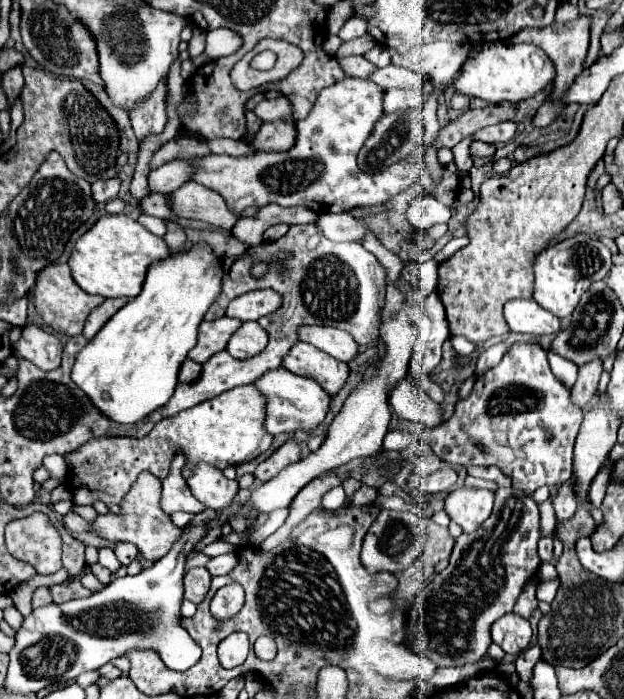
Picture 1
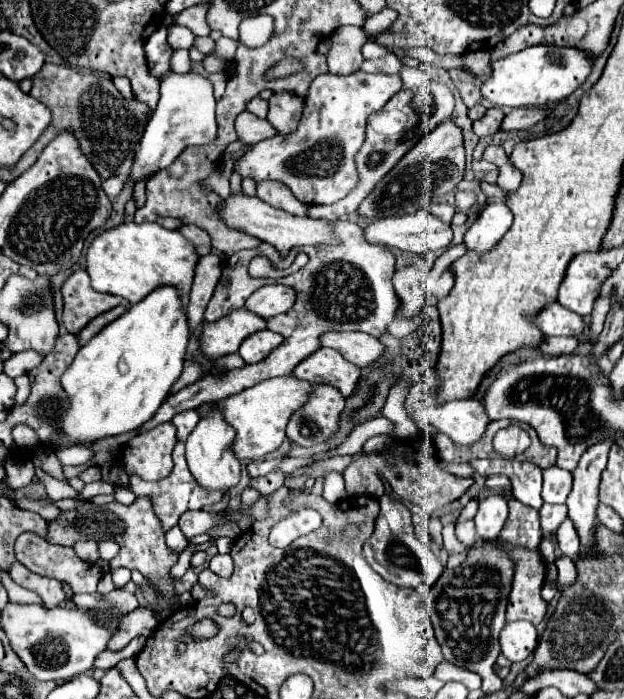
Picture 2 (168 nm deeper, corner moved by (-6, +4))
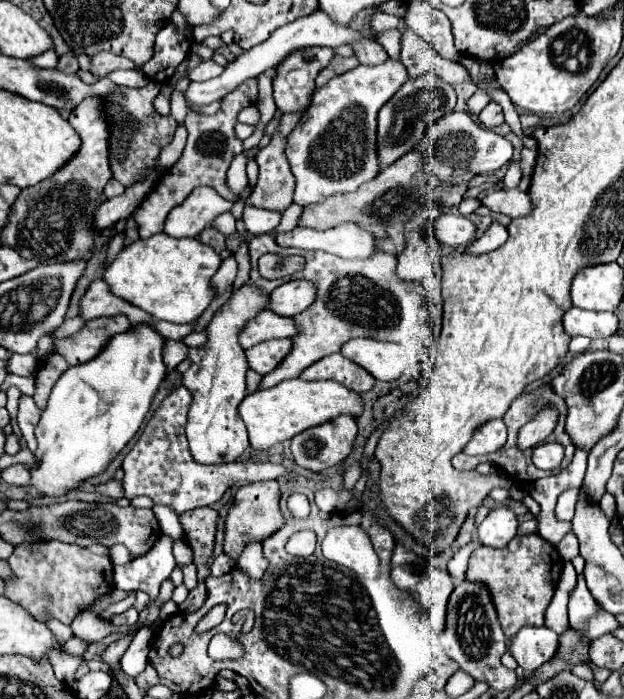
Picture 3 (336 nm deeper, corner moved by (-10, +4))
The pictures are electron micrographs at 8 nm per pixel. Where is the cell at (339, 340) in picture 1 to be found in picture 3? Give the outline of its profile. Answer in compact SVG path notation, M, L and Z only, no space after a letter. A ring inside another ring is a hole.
M351 339L343 345L341 353L369 371L377 381L395 381L407 367L405 349L397 343L383 343L375 339Z

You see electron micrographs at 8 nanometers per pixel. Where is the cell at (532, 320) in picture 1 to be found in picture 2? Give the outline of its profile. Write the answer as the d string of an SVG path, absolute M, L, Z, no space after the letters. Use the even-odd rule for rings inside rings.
M549 303L547 307L543 307L543 311L539 311L539 315L533 315L531 321L535 321L535 327L539 327L539 331L543 335L579 335L583 331L583 317L565 309L563 305Z

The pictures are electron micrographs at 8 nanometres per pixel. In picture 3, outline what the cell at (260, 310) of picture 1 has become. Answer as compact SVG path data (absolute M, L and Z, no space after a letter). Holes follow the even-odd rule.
M295 279L283 283L271 293L269 309L283 317L295 317L303 313L315 301L315 285L311 281Z

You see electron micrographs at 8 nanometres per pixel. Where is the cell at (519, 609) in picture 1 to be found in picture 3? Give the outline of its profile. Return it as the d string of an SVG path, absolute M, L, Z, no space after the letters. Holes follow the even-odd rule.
M517 535L503 549L479 547L469 557L467 581L483 583L491 591L499 623L507 639L513 639L521 627L543 627L545 609L549 607L559 575L563 571L563 559L557 549L539 535Z

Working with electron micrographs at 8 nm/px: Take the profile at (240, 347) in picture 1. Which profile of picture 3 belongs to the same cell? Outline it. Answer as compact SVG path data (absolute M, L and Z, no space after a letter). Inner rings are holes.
M271 339L271 341L263 341L251 349L247 349L247 361L249 367L253 371L257 371L259 375L267 375L271 373L291 351L293 341L291 339Z

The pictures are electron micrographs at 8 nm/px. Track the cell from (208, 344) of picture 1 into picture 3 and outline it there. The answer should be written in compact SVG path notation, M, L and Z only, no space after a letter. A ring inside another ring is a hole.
M263 311L239 333L239 343L243 349L251 349L253 345L269 339L293 339L295 335L297 325L291 317L279 317L273 311Z

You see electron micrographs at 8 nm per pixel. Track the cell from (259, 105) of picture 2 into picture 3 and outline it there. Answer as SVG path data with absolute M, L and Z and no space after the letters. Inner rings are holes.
M255 105L245 107L245 109L239 113L237 121L241 121L241 123L249 123L249 125L257 125L257 123L259 123L259 111L257 111L257 107L255 107Z

